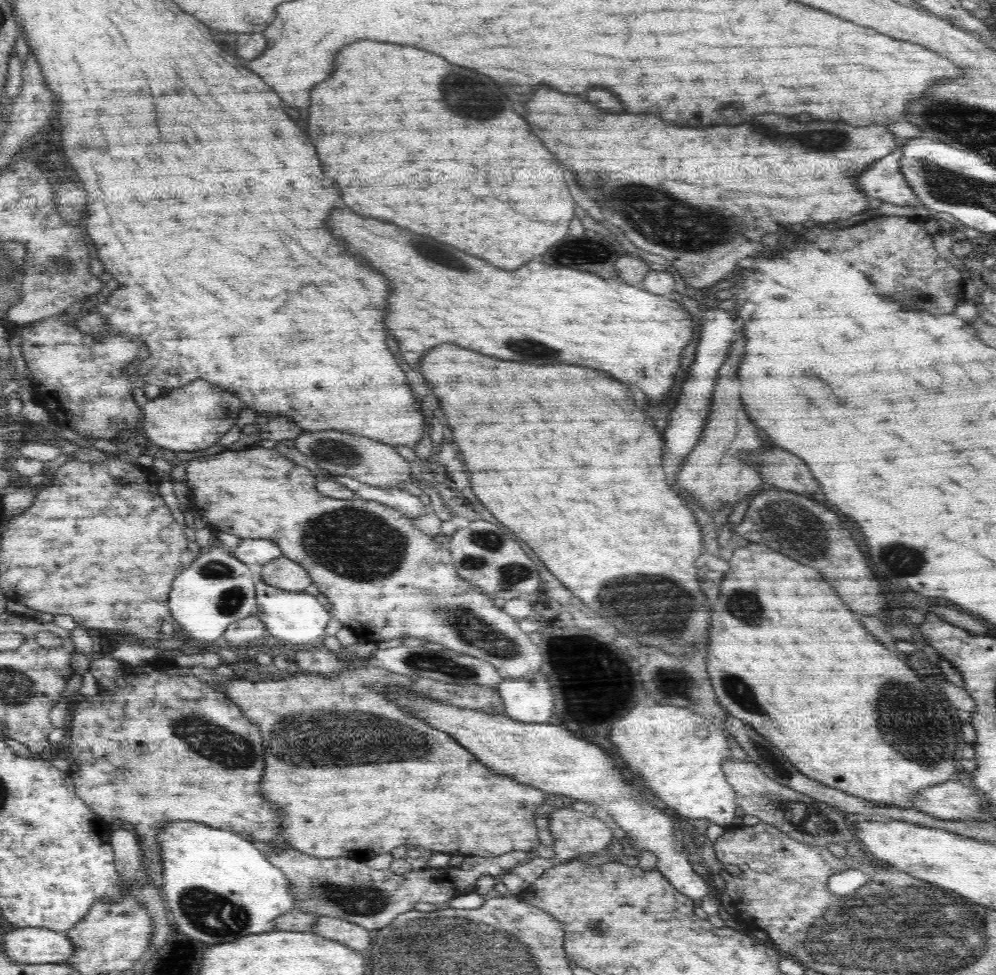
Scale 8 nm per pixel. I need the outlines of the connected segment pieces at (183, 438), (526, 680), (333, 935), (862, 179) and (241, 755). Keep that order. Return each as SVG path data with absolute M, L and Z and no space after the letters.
M200 380L200 382L194 382L194 384L173 388L172 391L164 390L162 396L153 401L148 401L144 406L143 417L145 422L143 423L142 431L145 431L149 441L162 449L167 448L174 453L194 452L216 444L220 437L226 434L232 428L232 425L236 423L240 410L242 410L242 404L240 404L240 400L234 394L230 394L226 390L210 388L210 384Z
M542 672L528 673L522 678L503 678L497 687L506 707L504 715L520 722L552 721L555 696Z
M320 916L308 932L330 938L330 940L340 942L358 952L370 948L373 936L373 934L370 934L371 931L360 925L337 918Z
M902 143L888 156L872 162L870 168L856 176L856 185L866 196L891 202L898 206L915 206L920 204L905 176L900 172Z
M105 656L91 659L88 673L94 675L100 696L98 698L84 698L80 704L72 704L76 708L69 712L67 724L72 724L72 728L67 726L66 744L67 748L70 749L70 760L79 764L79 770L76 773L70 773L78 798L109 824L119 822L134 828L140 842L139 849L143 858L146 879L150 879L150 885L160 889L162 893L164 880L162 855L160 855L160 849L158 849L158 832L160 832L158 828L162 828L166 822L176 822L176 820L202 822L220 830L230 830L240 834L242 838L249 841L258 840L258 842L264 843L276 840L282 834L282 826L280 826L280 810L274 804L270 804L270 800L266 800L260 792L260 782L262 782L262 776L264 776L266 762L264 762L264 746L262 746L262 734L258 730L259 726L254 726L244 716L241 708L236 706L219 686L215 686L214 682L204 683L194 675L167 675L160 672L160 670L154 670L152 666L154 664L133 667Z

